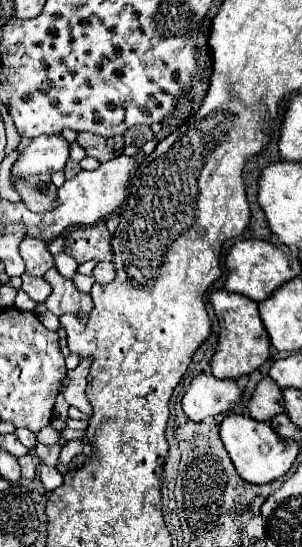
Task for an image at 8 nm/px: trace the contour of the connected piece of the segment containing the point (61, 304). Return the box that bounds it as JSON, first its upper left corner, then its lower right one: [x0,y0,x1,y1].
[45,269,93,315]

